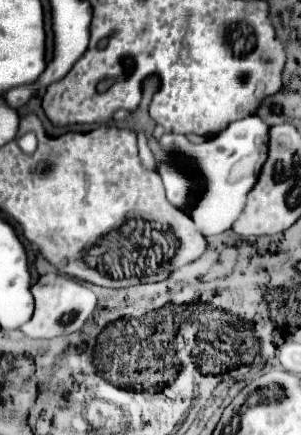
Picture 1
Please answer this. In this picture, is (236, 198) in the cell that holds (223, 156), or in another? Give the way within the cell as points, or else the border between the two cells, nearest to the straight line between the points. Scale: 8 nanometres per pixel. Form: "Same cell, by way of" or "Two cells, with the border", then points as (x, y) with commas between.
Same cell, by way of (224, 189)

